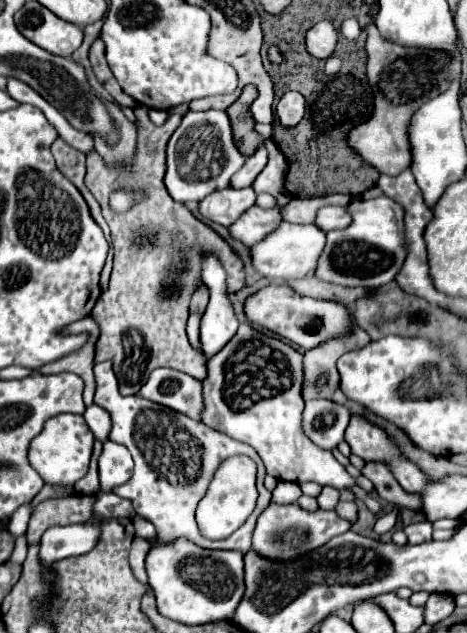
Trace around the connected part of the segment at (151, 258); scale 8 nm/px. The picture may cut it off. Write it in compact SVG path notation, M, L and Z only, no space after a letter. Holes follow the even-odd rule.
M136 105L134 115L140 129L148 131L140 131L136 153L130 163L110 167L96 151L90 151L86 157L86 187L102 205L102 215L110 227L114 247L114 269L108 291L98 297L96 307L92 309L92 317L102 325L96 345L96 363L106 359L114 363L114 373L122 395L136 395L148 381L148 375L158 367L172 367L202 381L206 373L206 357L190 347L186 337L186 321L190 299L202 283L202 261L208 253L214 253L224 265L228 275L228 293L244 287L244 267L236 253L222 237L218 237L210 227L198 221L184 205L176 203L166 193L166 145L182 119L178 115L170 115L162 127L156 127L148 119L146 105ZM114 187L146 189L148 199L132 207L128 213L116 215L108 207L108 193ZM136 233L146 233L150 241L136 245ZM174 265L182 267L182 271L170 269Z

